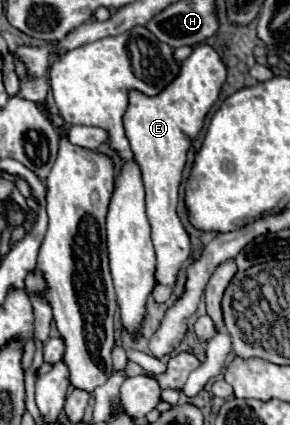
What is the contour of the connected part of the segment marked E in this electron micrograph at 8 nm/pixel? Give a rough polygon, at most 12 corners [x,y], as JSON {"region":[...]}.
{"region":[[197,44],[123,128],[145,186],[157,302],[189,256],[177,216],[187,150],[227,68]]}

